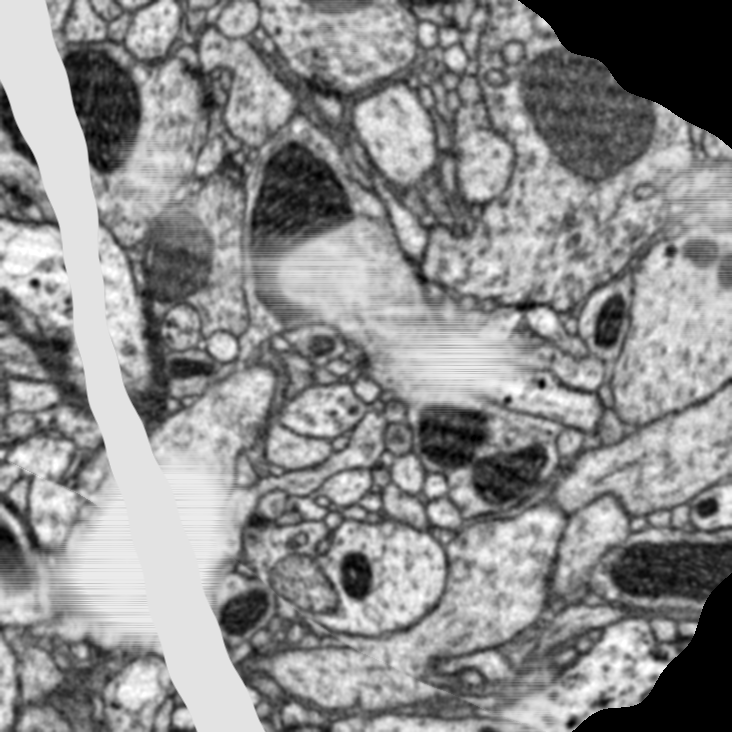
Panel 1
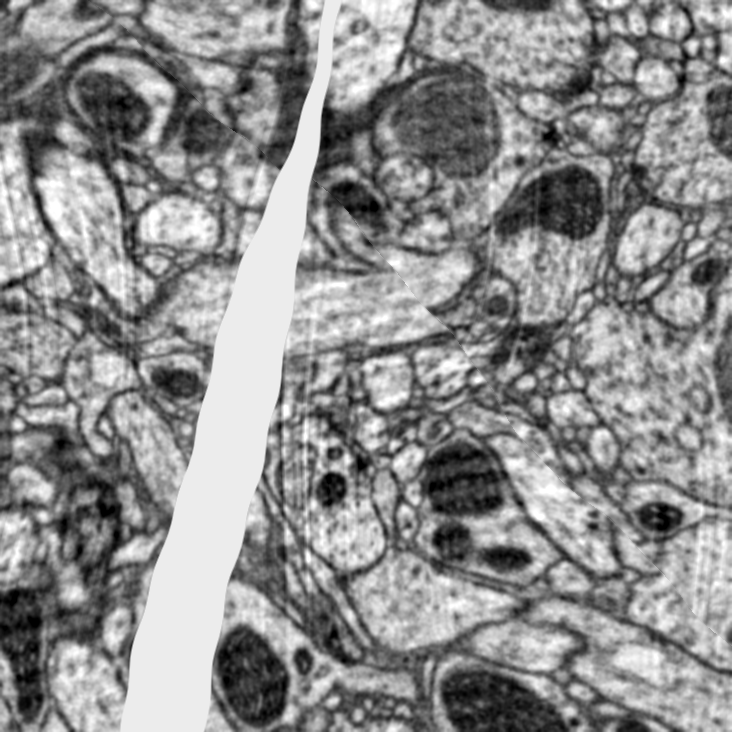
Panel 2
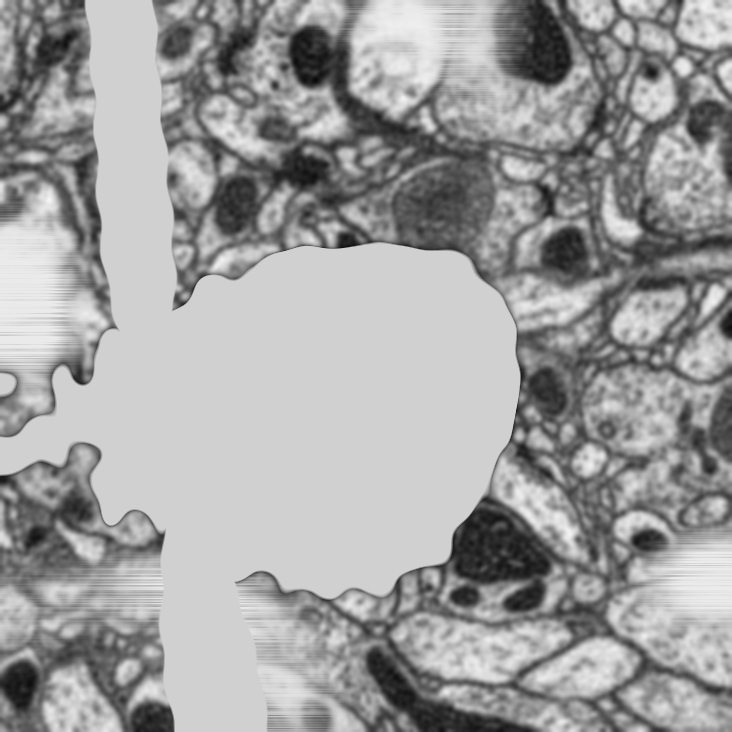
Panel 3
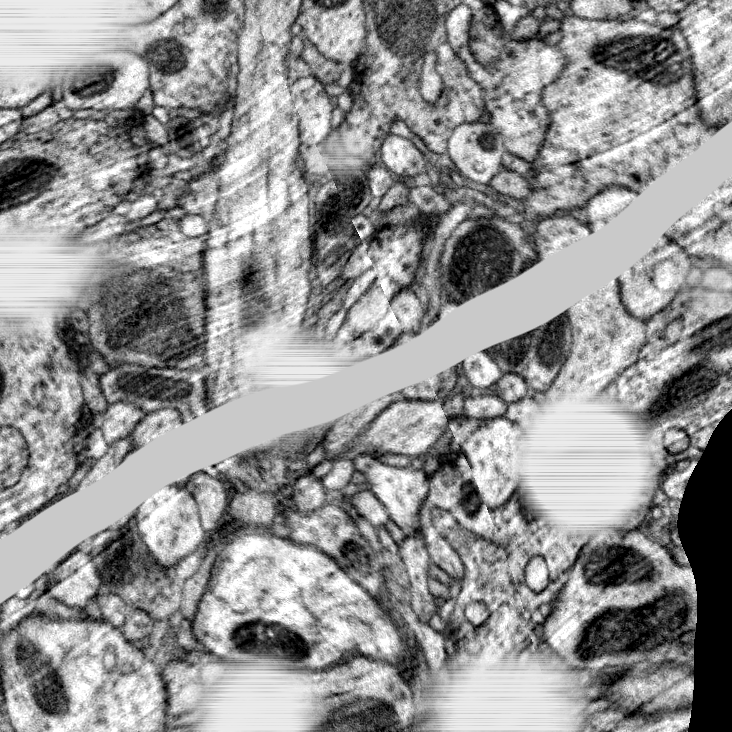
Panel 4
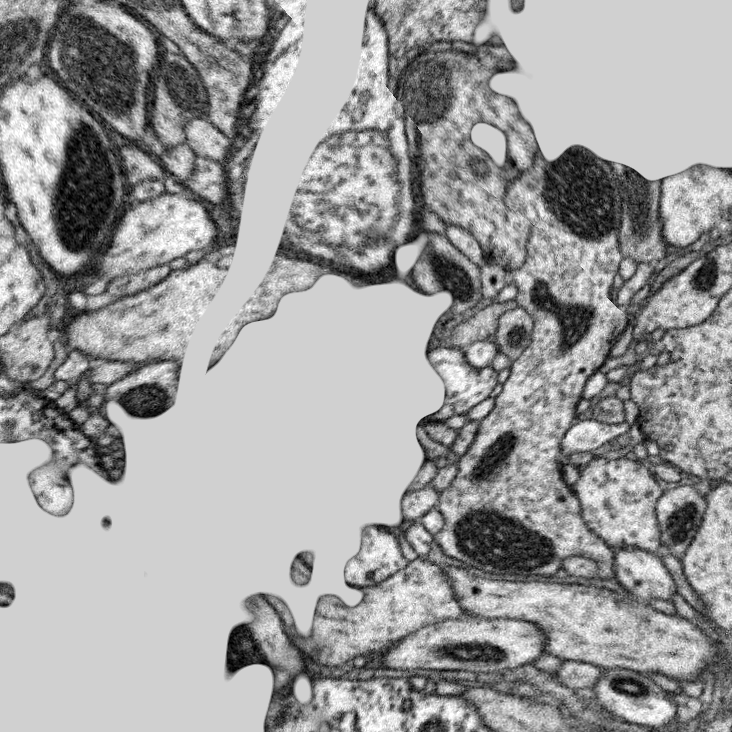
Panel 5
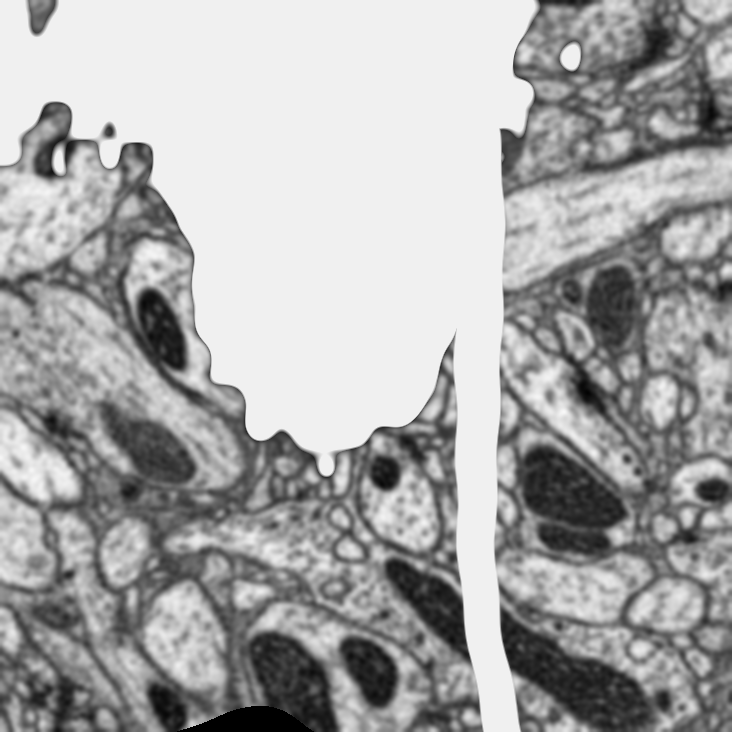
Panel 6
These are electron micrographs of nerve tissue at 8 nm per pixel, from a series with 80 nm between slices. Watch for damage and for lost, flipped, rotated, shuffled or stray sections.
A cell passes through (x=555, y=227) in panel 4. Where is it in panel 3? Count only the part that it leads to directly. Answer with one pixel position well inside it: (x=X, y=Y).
(x=437, y=646)

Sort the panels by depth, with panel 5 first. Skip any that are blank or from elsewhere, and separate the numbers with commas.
5, 1, 2, 3, 6, 4

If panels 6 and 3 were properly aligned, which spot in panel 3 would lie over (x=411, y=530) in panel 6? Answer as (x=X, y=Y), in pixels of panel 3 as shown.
(x=373, y=603)

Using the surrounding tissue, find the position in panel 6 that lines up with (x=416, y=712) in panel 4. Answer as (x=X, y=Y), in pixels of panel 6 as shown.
(x=205, y=491)

